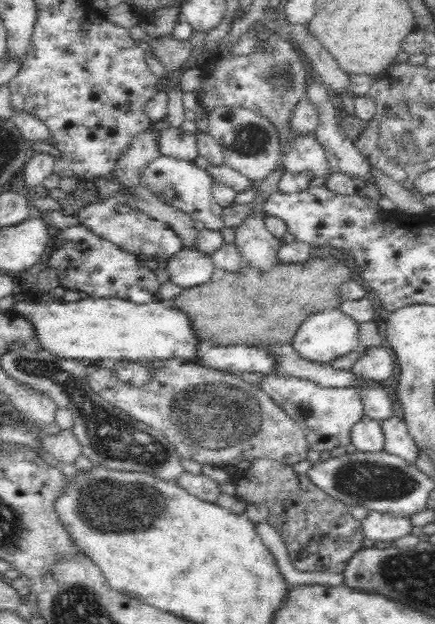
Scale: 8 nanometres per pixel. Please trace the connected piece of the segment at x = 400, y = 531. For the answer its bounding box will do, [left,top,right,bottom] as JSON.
[360,511,412,541]

